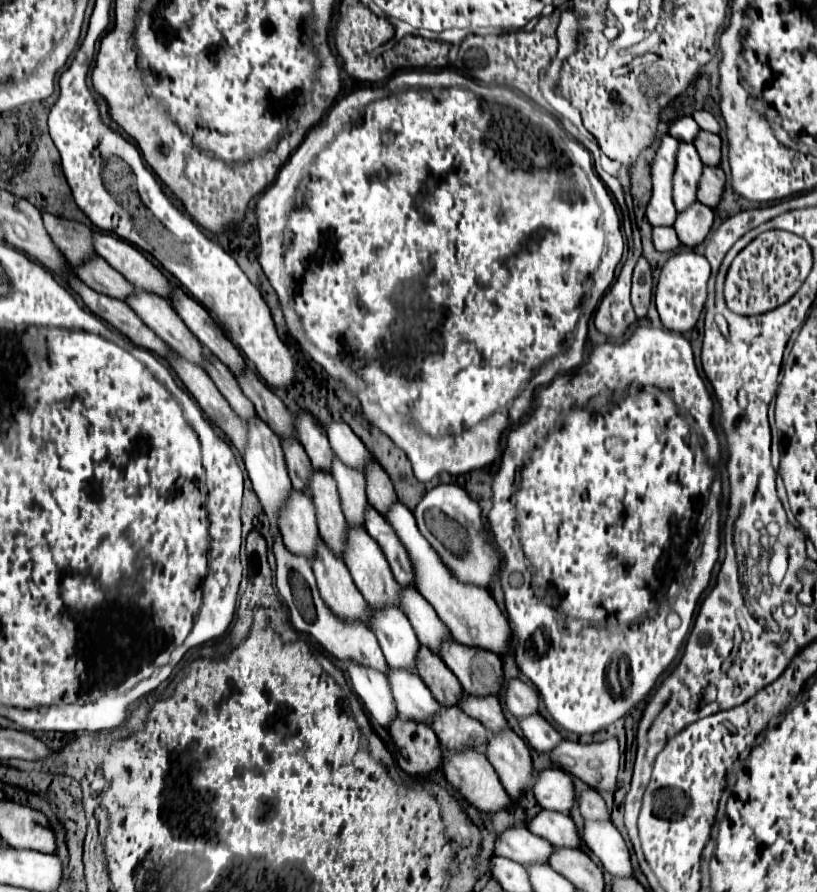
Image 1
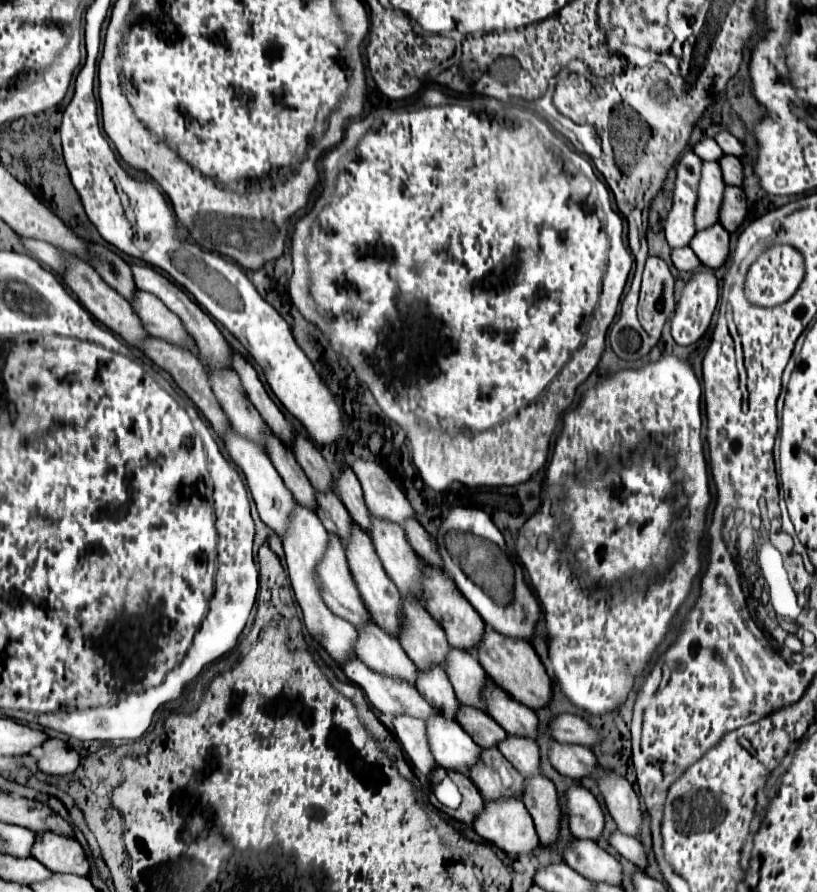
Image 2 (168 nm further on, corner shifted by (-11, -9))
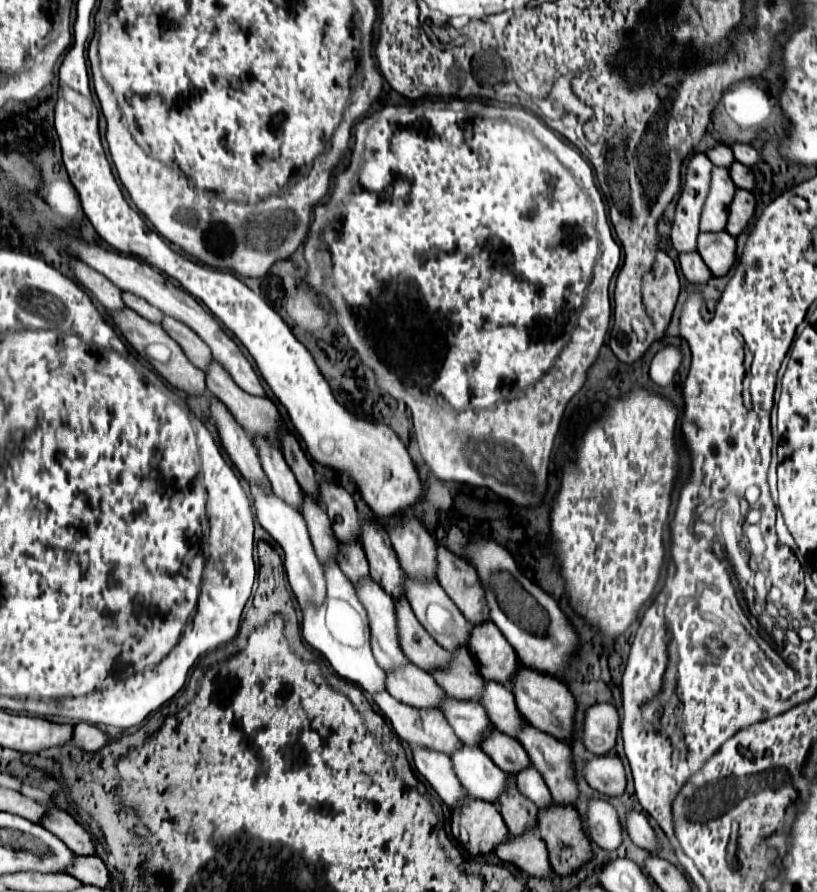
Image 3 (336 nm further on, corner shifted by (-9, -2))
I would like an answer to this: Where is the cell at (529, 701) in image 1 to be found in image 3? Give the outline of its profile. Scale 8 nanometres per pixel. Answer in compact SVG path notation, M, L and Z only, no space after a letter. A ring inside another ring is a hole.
M592 705L584 717L584 747L594 755L608 753L616 743L618 727L618 711L614 705Z

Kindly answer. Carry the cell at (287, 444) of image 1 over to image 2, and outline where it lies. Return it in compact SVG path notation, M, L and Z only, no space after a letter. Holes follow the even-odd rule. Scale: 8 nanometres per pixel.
M318 492L316 496L320 500L320 512L318 518L324 524L324 528L330 534L336 534L340 538L342 544L346 544L350 540L350 530L352 530L352 518L348 514L348 510L344 508L344 504L340 502L340 498L332 492Z

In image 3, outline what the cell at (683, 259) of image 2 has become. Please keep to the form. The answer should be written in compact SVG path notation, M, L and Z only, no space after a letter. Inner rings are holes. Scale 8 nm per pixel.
M680 253L678 259L680 259L680 269L690 283L704 285L712 277L710 269L706 267L706 263L698 253Z

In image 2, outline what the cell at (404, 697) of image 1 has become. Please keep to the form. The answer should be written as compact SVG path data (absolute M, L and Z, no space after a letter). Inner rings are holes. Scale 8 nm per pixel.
M436 712L432 720L426 720L426 728L432 754L440 768L468 776L470 770L480 762L480 748L458 722L444 720L444 716Z

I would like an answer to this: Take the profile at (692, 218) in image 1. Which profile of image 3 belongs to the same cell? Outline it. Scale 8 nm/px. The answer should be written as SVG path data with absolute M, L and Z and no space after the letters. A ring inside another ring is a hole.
M700 233L698 235L698 253L704 257L704 263L714 277L726 275L736 259L736 239L726 233Z

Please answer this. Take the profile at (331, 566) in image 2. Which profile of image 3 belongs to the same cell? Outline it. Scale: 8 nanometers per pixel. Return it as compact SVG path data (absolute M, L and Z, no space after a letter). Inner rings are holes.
M366 577L366 581L354 583L354 591L358 593L358 599L362 601L368 613L368 623L372 633L372 639L370 639L372 653L378 665L388 671L396 665L408 663L398 643L392 597L372 577Z

